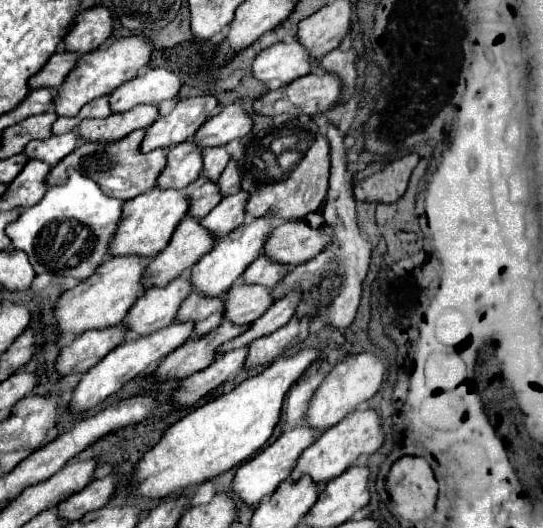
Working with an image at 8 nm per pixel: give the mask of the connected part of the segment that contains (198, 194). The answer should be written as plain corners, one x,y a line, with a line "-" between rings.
199,177
189,187
185,187
187,195
191,197
191,209
187,211
187,217
199,217
203,219
219,201
219,189
213,181
207,181
205,177

